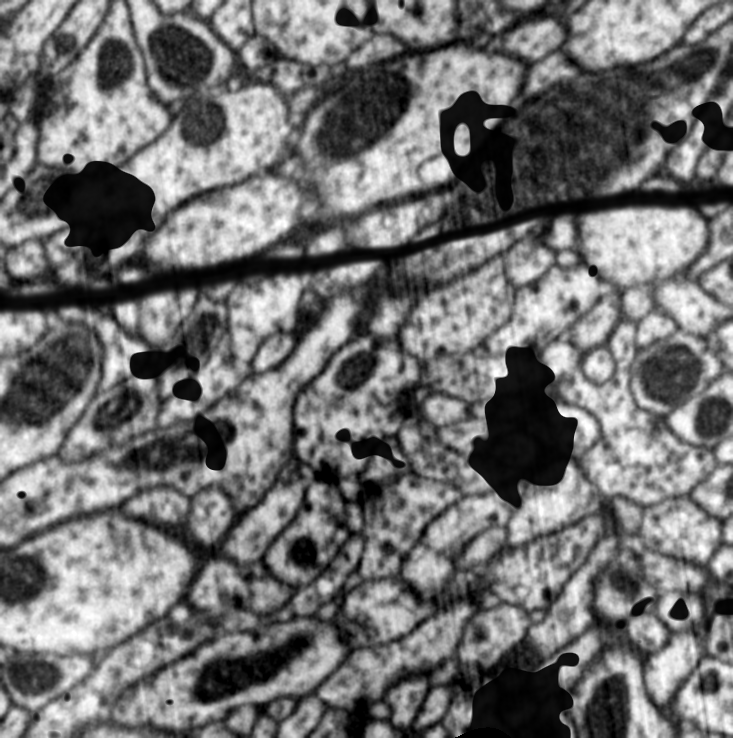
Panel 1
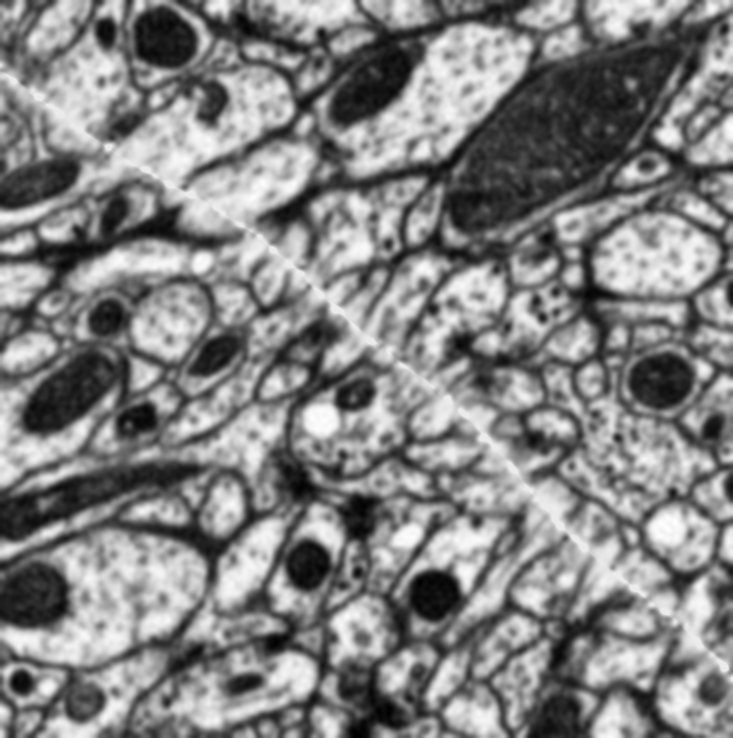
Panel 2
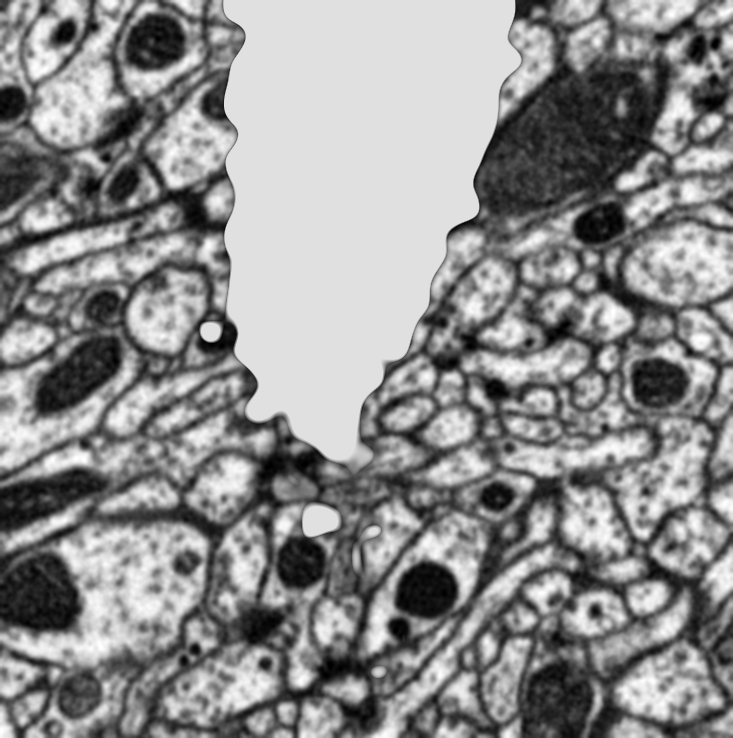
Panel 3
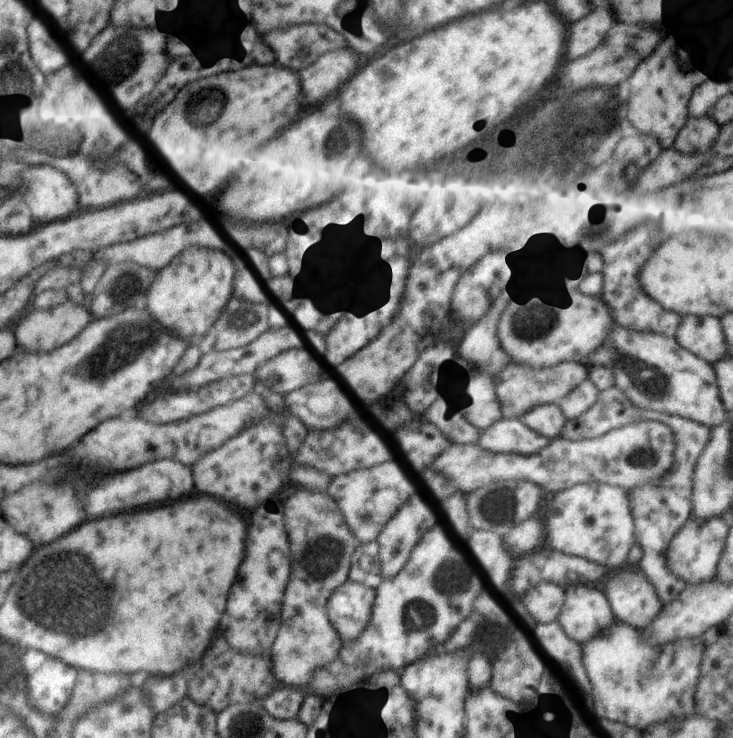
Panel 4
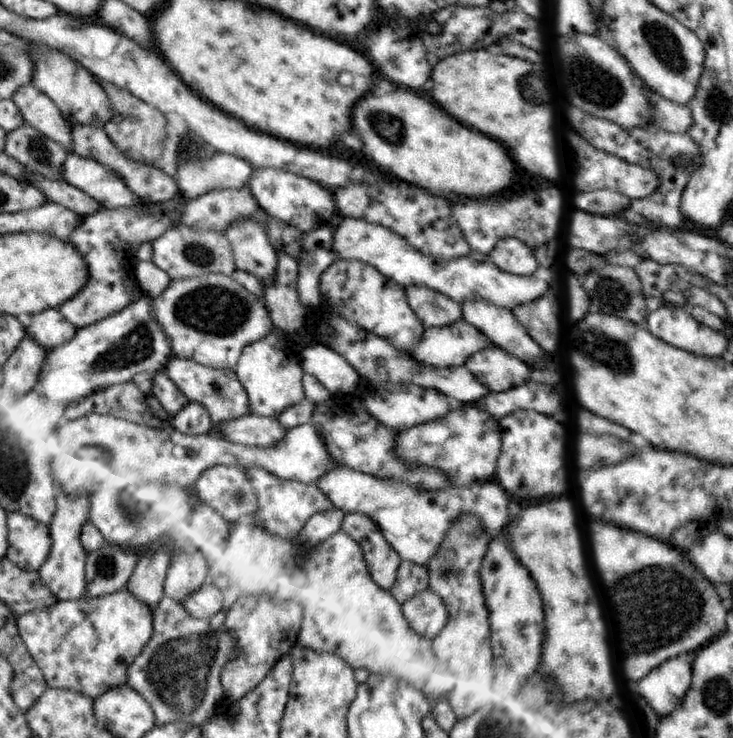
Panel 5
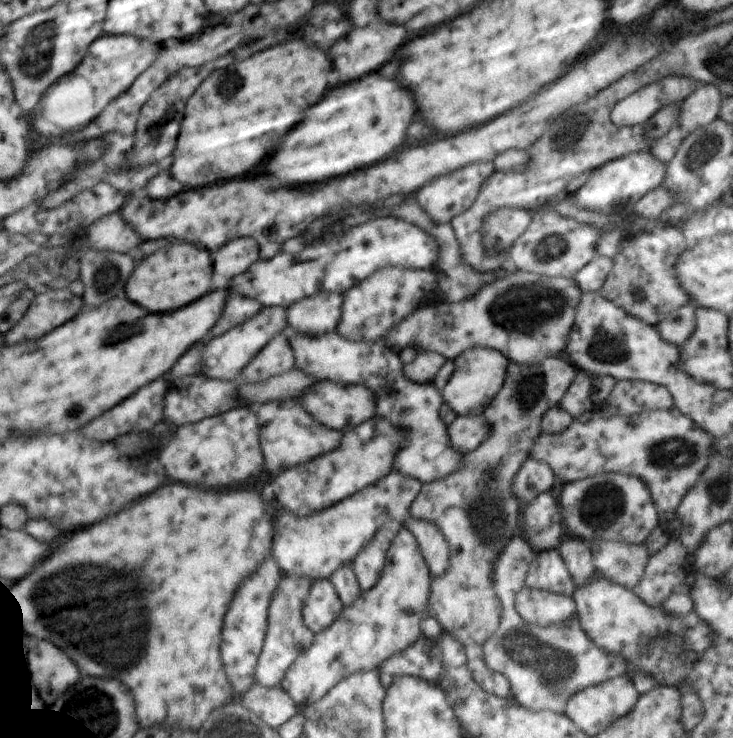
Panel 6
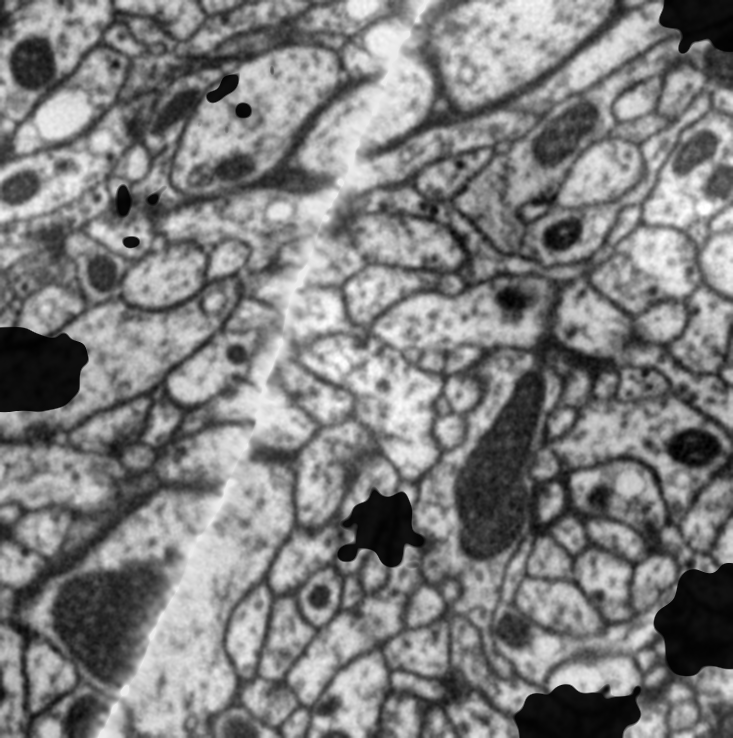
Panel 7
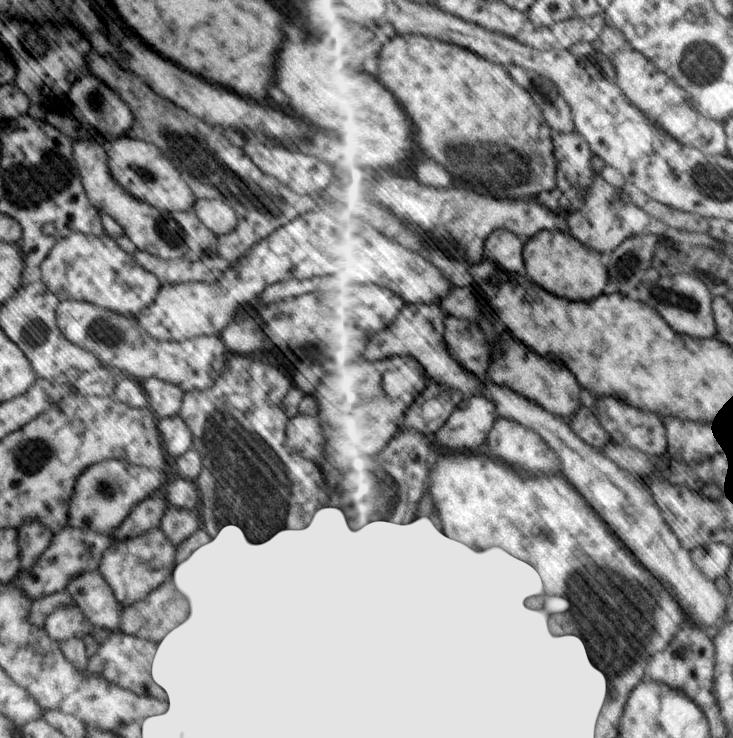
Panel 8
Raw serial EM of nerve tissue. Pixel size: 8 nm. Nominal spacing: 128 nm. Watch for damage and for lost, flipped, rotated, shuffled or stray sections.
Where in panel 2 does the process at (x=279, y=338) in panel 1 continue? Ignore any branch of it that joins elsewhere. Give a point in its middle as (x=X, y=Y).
(x=286, y=379)

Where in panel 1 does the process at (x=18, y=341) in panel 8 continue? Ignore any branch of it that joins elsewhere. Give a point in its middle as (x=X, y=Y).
(x=703, y=421)

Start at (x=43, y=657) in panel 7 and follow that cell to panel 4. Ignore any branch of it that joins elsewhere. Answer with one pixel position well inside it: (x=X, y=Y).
(x=53, y=683)

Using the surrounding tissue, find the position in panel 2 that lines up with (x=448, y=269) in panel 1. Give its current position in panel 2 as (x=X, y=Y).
(x=444, y=278)

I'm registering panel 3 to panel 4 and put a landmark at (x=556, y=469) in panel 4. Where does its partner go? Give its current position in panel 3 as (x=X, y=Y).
(x=557, y=460)

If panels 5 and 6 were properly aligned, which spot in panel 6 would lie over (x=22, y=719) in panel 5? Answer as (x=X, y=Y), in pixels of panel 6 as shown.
(x=708, y=723)

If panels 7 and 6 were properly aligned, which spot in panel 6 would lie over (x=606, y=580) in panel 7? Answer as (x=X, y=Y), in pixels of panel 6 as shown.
(x=602, y=588)

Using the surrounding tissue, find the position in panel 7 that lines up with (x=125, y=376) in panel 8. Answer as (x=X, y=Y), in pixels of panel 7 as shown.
(x=610, y=374)

